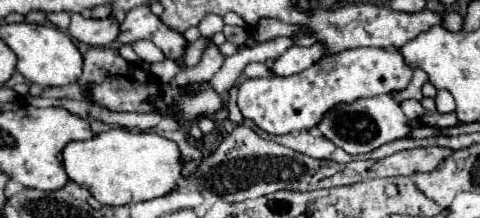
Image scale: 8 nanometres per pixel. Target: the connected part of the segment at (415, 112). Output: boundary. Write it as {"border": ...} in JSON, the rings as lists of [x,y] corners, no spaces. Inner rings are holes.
{"border":[[[414,99],[404,101],[402,103],[402,111],[408,117],[408,121],[412,121],[412,123],[420,123],[428,115],[428,111],[422,107],[422,103],[420,101],[414,101]]]}

